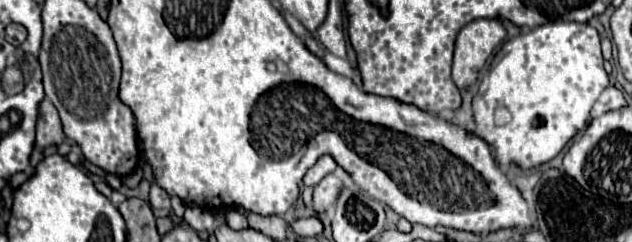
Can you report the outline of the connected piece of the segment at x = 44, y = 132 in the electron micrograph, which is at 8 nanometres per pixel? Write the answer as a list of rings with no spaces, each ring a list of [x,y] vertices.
[[[45,98],[39,106],[39,120],[37,120],[37,148],[45,150],[49,146],[63,144],[65,134],[61,130],[61,120],[55,106]]]

